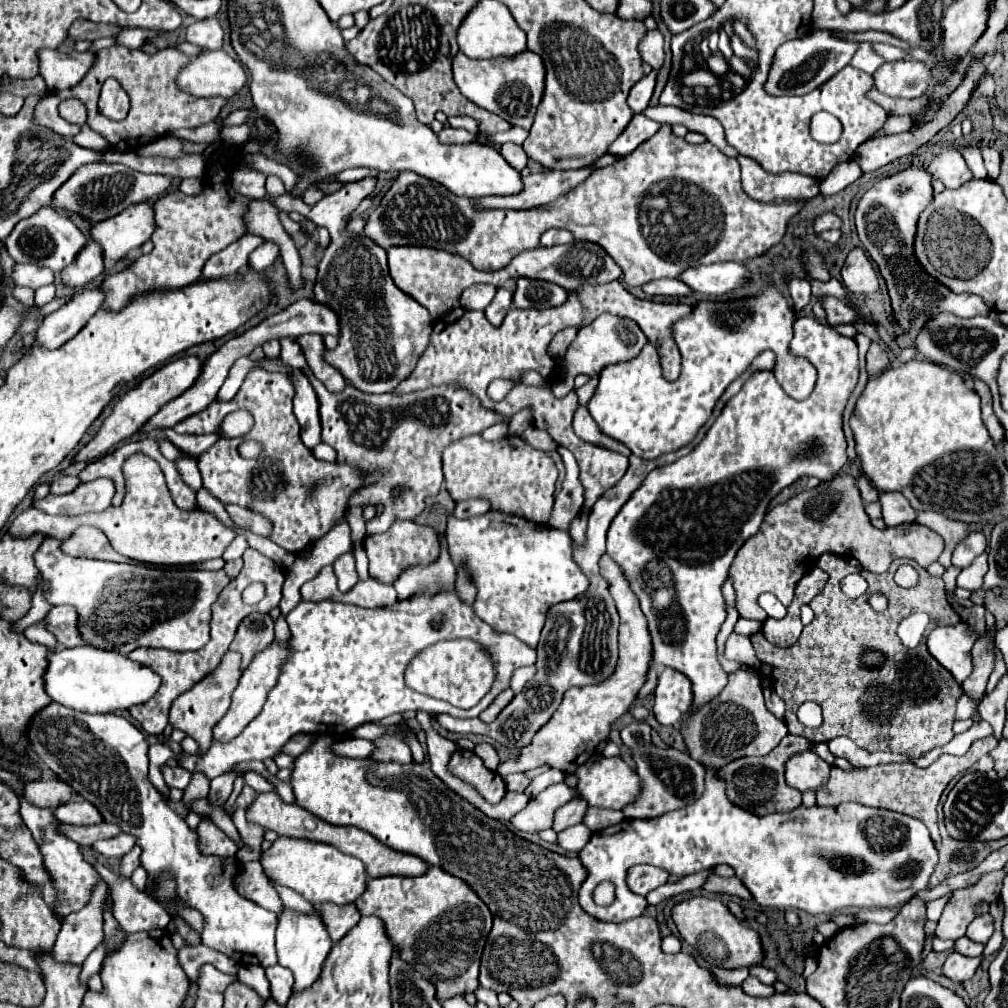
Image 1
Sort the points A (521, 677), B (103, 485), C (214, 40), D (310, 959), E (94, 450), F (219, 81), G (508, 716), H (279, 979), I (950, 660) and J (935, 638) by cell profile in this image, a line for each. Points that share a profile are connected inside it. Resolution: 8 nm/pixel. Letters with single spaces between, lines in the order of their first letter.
A
B
C
D
E
F
G
H
I J

